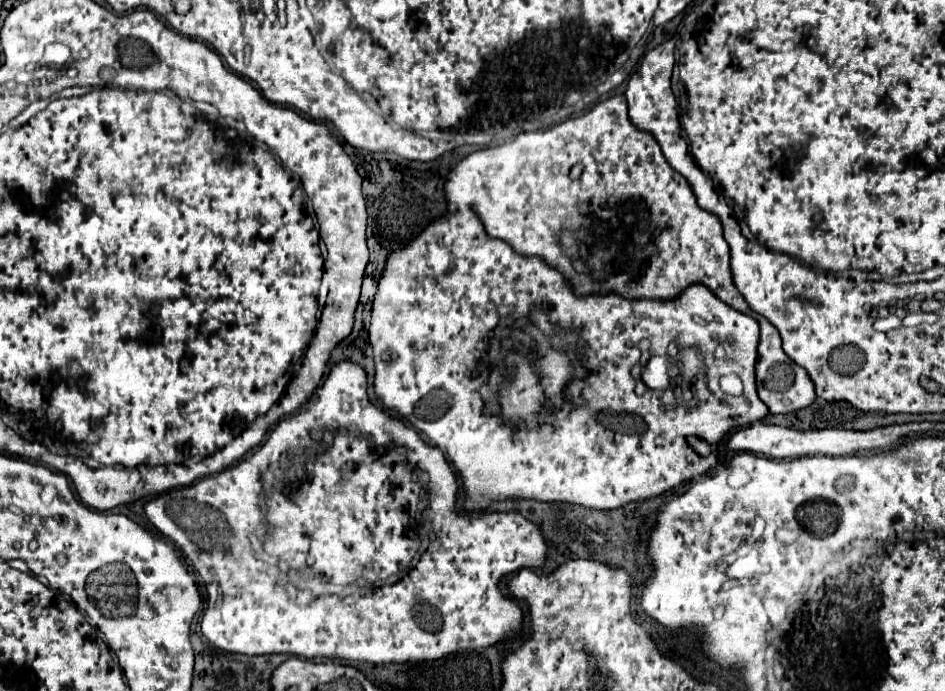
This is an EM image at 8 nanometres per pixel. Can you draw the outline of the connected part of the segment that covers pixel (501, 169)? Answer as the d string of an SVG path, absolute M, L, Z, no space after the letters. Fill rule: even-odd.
M624 95L606 97L596 101L596 105L586 111L580 117L572 117L568 121L562 121L546 131L536 131L536 133L520 133L514 141L486 147L480 151L470 153L464 157L448 175L446 183L446 199L450 203L450 209L456 209L458 205L472 205L472 209L478 213L478 217L484 223L484 229L490 237L502 239L510 243L518 253L522 255L538 255L552 267L556 267L560 273L568 279L574 287L576 295L586 295L586 293L602 293L602 291L620 291L620 295L626 297L656 297L656 299L674 299L682 289L686 289L692 283L702 283L716 297L720 297L724 303L730 307L752 315L760 323L760 345L758 345L758 361L756 361L756 385L758 385L758 395L760 399L768 405L770 413L792 413L798 409L804 409L814 403L816 391L812 385L812 379L800 365L796 365L782 349L780 335L776 333L776 327L766 319L760 317L760 313L754 313L750 305L744 301L742 293L736 289L730 273L730 249L726 239L722 237L722 223L716 215L704 211L698 207L696 197L688 185L688 181L676 173L664 155L660 153L660 145L656 145L656 139L650 133L638 131L630 119L628 119L628 109L626 109L626 99ZM582 163L584 171L578 179L570 179L568 171L576 165ZM626 203L644 203L644 209L648 213L648 227L650 235L656 245L656 257L648 257L648 265L644 265L644 273L640 277L632 277L632 273L624 273L620 265L614 265L612 273L604 279L596 279L594 275L588 277L588 273L577 273L570 261L570 257L564 253L560 235L566 231L580 231L584 229L588 235L594 231L592 229L592 215L604 215L612 225L616 225L614 239L624 239L624 233L620 233L620 217L612 217L612 209L616 205L626 205Z

